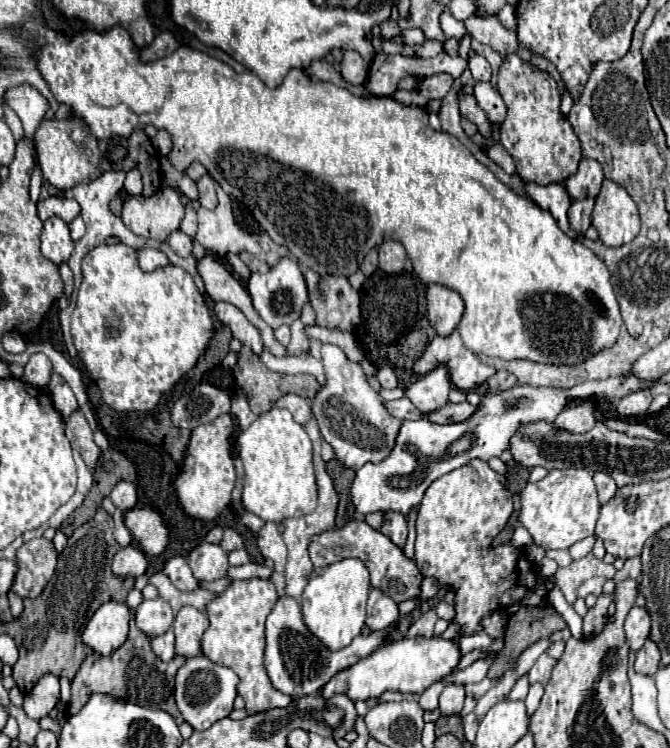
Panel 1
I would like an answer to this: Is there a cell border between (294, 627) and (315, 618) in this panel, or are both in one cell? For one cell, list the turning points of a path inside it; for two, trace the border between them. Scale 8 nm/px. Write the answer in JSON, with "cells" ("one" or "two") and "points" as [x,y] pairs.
{"cells":"two","points":[[299,601],[306,626],[330,650],[336,651],[346,648],[356,636],[361,635]]}

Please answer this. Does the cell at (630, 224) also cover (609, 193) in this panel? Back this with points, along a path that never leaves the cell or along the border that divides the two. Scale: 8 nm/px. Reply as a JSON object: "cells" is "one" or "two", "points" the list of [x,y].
{"cells":"one","points":[[625,212]]}

